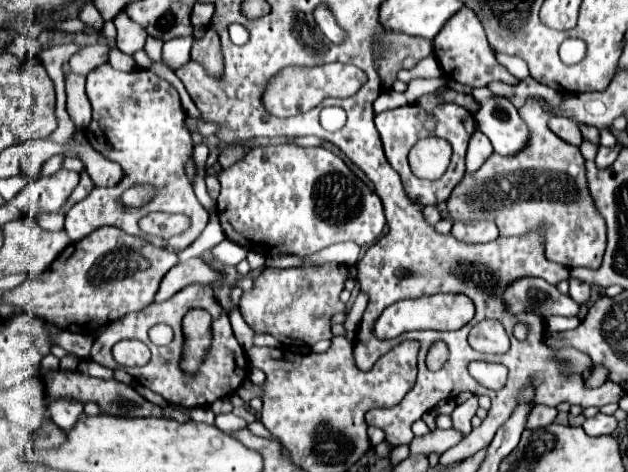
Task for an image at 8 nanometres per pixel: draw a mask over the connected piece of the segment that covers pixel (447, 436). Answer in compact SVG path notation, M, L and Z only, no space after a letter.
M435 429L423 437L415 437L411 443L409 443L409 453L411 455L429 455L429 453L445 453L449 447L457 445L459 441L463 439L463 435L455 429L449 429L449 431L441 431L441 429Z

